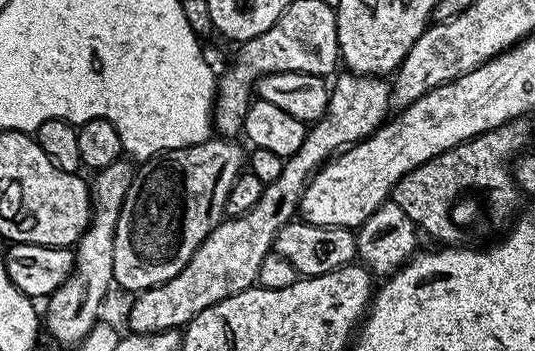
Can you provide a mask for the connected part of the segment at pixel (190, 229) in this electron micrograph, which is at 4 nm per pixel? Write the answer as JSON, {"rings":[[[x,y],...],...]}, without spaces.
{"rings":[[[215,136],[201,144],[185,148],[167,150],[148,158],[136,169],[135,178],[131,181],[121,216],[117,220],[117,232],[113,240],[113,276],[114,285],[123,290],[142,292],[165,280],[173,280],[185,264],[201,248],[201,244],[213,232],[213,228],[223,221],[227,209],[225,200],[229,200],[229,188],[245,170],[245,150],[235,140],[224,140]]]}

